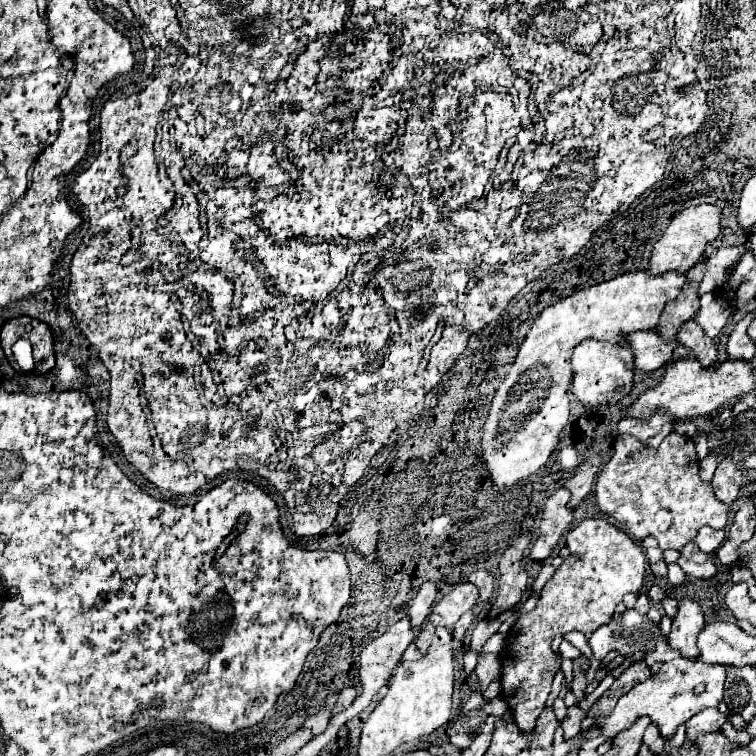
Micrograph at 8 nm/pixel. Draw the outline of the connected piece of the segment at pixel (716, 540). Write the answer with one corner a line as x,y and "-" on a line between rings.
702,526
702,528
696,532
696,536
694,536
692,542
694,542
702,552
710,554
710,552
714,552
714,550
724,542
724,538
726,538
726,532
724,532
724,530
714,530
714,528
710,528
710,526

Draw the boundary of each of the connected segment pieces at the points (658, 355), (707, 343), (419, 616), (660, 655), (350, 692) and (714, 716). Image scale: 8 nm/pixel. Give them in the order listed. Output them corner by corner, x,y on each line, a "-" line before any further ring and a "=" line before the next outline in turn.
654,330
632,332
626,336
626,342
634,354
634,368
642,372
652,372
672,362
672,352
678,346
676,342
664,342
=
688,320
688,324
680,326
676,334
676,342
682,344
702,366
714,366
718,354
716,344
712,338
704,334
704,330
694,320
=
426,582
426,584
420,586
420,590
418,590
418,594
414,596
412,606
410,606
410,610
408,610
408,618
410,618
412,628
418,628
418,626
426,620
426,616
430,614
432,602
434,602
434,598
436,598
436,592
438,592
438,590
436,590
436,584
434,584
434,582
=
626,608
622,614
614,614
612,620
606,626
600,626
588,640
592,644
592,656
596,660
606,658
610,652
622,654
630,664
636,664
636,660
644,660
648,666
654,662
668,662
672,658
678,658
680,652
668,644
668,638
662,634
658,624
652,624
644,614
640,614
636,608
=
344,688
344,690
340,692
340,696
338,696
338,702
336,702
336,706
332,708
332,712
338,714
340,710
348,708
348,706
352,704
352,698
356,698
356,688
=
706,708
700,714
694,715
686,723
688,740
694,744
694,738
702,732
716,732
724,726
726,716
718,712
718,708

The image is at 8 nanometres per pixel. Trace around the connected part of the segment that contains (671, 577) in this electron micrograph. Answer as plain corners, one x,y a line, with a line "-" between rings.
672,563
668,565
668,581
672,585
684,585
687,583
686,574
680,568
677,563

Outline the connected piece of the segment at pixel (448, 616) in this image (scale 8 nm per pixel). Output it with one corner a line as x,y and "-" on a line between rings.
466,582
454,586
452,592
442,596
442,600
434,604
432,614
428,616
428,624
432,628
438,626
452,628
458,622
458,618
476,604
476,596
478,596
478,588
474,588
474,584

